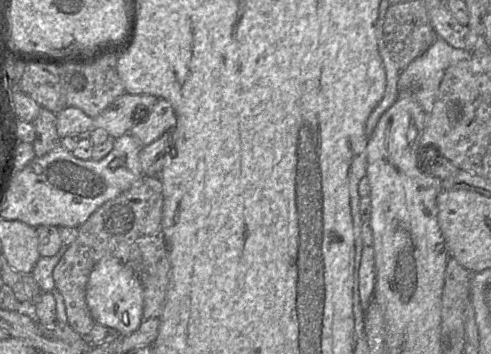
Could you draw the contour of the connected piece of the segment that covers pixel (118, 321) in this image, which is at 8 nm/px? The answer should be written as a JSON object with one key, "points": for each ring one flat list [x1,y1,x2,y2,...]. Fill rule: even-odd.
{"points":[[103,257,93,267,86,286,86,303,95,323,114,328,122,336,135,332,143,321,141,282,130,267,115,257]]}

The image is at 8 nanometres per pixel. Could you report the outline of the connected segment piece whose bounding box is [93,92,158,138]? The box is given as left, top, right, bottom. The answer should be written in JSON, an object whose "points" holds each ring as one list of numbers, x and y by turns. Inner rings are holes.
{"points":[[125,92,93,118,93,128,103,128,110,137,118,138,130,132,133,127,133,114,137,108,152,108,157,100,158,98,151,94,128,94]]}

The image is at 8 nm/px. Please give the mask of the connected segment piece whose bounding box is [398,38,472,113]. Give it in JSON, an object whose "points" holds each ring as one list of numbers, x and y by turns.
{"points":[[437,38,422,56,413,60,399,74,399,96,409,96,429,113,447,68,471,57,466,50,455,48,443,39]]}

